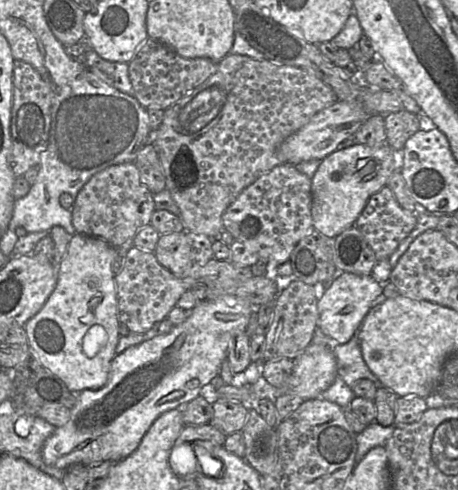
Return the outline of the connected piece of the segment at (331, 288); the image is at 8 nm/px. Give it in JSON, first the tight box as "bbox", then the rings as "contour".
{"bbox":[318,272,387,344],"contour":[[[342,272],[327,284],[318,300],[318,327],[334,344],[345,344],[354,336],[370,309],[384,299],[387,298],[383,295],[383,285],[372,275]]]}

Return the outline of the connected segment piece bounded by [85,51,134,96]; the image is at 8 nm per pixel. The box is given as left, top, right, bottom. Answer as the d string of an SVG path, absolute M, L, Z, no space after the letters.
M95 51L86 52L86 68L108 85L127 95L134 96L127 63L104 60Z

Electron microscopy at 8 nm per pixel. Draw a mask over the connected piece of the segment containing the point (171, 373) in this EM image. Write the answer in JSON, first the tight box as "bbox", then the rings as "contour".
{"bbox":[42,295,253,469],"contour":[[[233,295],[206,299],[198,302],[190,316],[181,324],[174,325],[169,333],[156,334],[116,354],[106,384],[97,390],[81,391],[70,410],[69,420],[57,427],[45,441],[42,447],[44,462],[55,468],[67,469],[76,464],[89,466],[104,461],[120,461],[129,456],[162,413],[183,408],[218,380],[222,362],[228,356],[230,342],[234,336],[246,330],[253,309],[249,302]]]}

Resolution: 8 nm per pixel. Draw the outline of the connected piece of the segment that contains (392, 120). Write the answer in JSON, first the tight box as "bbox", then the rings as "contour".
{"bbox":[385,110,420,150],"contour":[[[407,110],[385,115],[387,143],[394,150],[403,150],[406,141],[420,130],[420,119],[417,114]]]}

